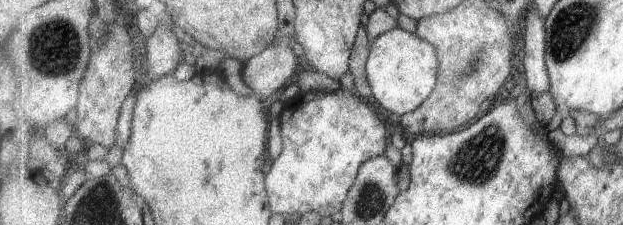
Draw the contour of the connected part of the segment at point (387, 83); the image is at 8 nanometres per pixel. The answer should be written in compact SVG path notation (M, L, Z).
M394 28L378 36L370 48L366 73L372 90L372 102L401 117L418 109L431 95L438 81L439 61L431 43Z

